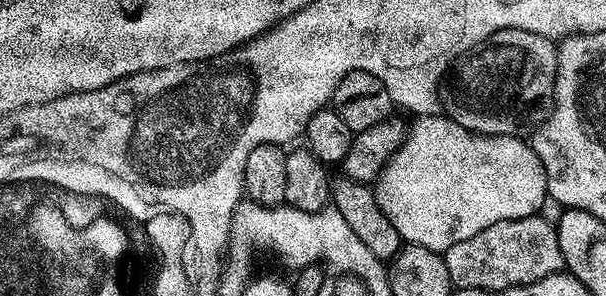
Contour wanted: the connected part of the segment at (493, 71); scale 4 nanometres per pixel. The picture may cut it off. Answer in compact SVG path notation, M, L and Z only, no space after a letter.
M507 28L495 32L487 41L469 53L462 54L453 63L441 87L441 105L444 113L455 124L467 128L471 134L486 136L506 134L512 138L528 135L547 117L546 111L533 110L533 105L540 100L544 90L546 95L552 96L557 88L558 51L559 46L554 39L544 38L535 32L519 28Z

